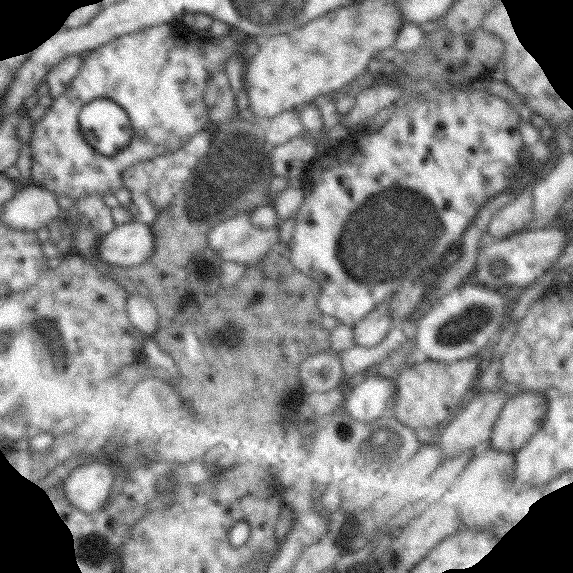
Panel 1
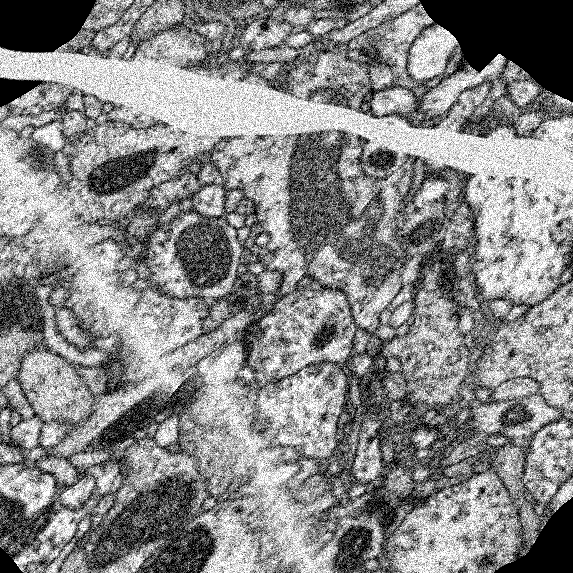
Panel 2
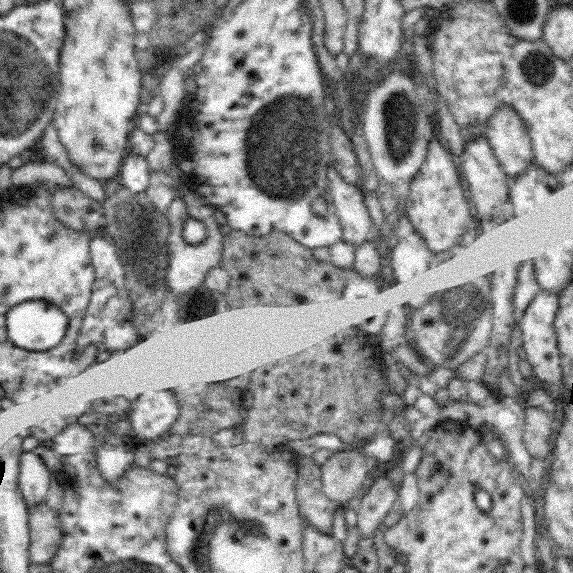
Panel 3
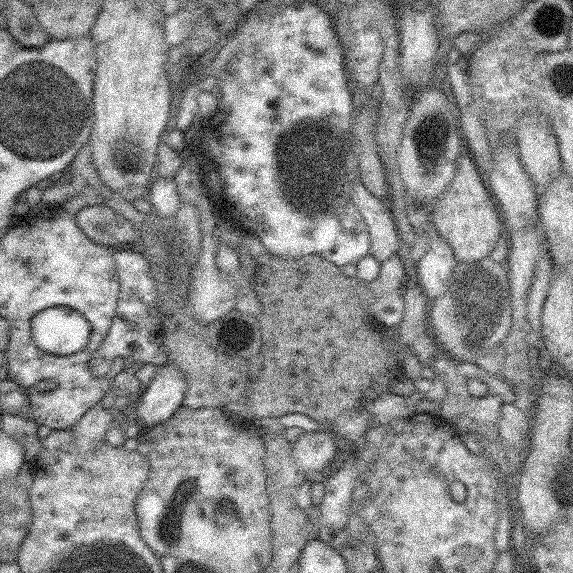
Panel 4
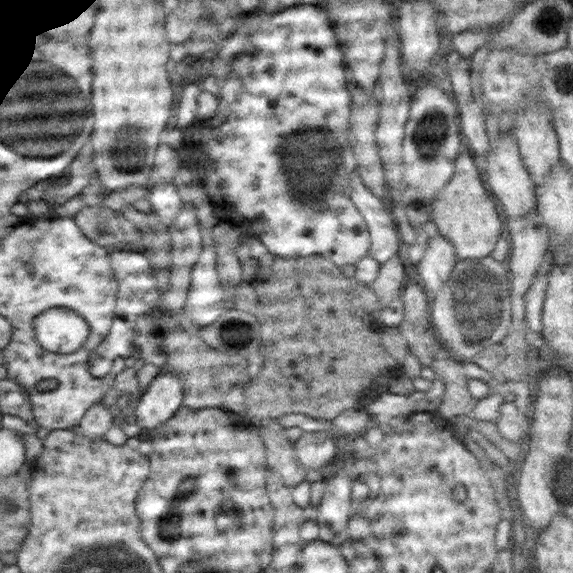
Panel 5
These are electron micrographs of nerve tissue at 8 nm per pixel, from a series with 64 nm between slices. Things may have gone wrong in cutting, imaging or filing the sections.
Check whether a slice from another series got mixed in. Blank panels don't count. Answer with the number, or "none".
2

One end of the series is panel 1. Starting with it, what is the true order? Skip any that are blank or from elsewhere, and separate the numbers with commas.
1, 3, 4, 5

